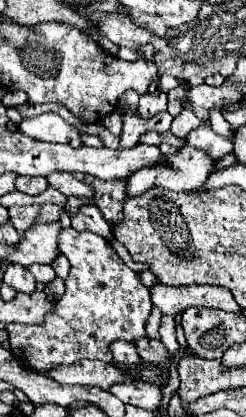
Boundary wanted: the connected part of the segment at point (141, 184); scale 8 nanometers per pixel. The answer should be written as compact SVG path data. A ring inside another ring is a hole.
M182 147L176 153L166 155L170 167L146 167L128 179L128 195L140 195L152 187L164 187L170 191L198 191L208 177L216 171L216 159L204 149Z

